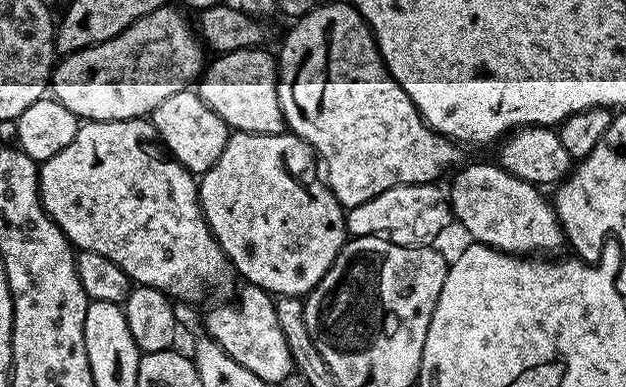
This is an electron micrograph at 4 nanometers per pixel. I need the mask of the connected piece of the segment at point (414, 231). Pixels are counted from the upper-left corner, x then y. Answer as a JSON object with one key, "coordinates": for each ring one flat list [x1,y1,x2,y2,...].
{"coordinates":[[401,184,360,206,347,209,346,230,351,237,382,236,394,245,429,247,450,224,453,212,449,195,439,185]]}

